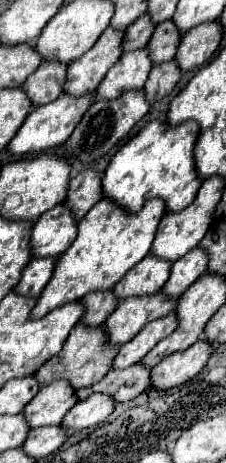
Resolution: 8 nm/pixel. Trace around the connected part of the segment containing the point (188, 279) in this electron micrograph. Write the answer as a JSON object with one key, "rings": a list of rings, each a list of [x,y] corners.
{"rings":[[[197,246],[189,250],[189,254],[173,262],[171,276],[163,286],[165,294],[171,294],[171,298],[179,298],[207,270],[207,264],[209,264],[209,254],[203,248]]]}

